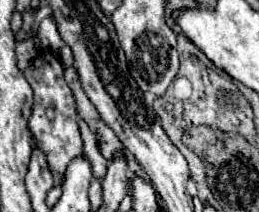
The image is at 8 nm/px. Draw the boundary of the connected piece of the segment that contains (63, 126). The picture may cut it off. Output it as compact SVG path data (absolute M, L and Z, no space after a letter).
M49 50L45 52L45 56L47 56L47 62L43 60L43 54L41 54L23 72L25 80L33 88L33 108L27 120L27 128L33 136L35 146L43 148L43 154L47 156L47 164L51 164L51 172L59 182L63 182L63 172L67 170L67 164L75 160L75 156L83 156L83 140L77 126L75 98L63 78L63 64Z

